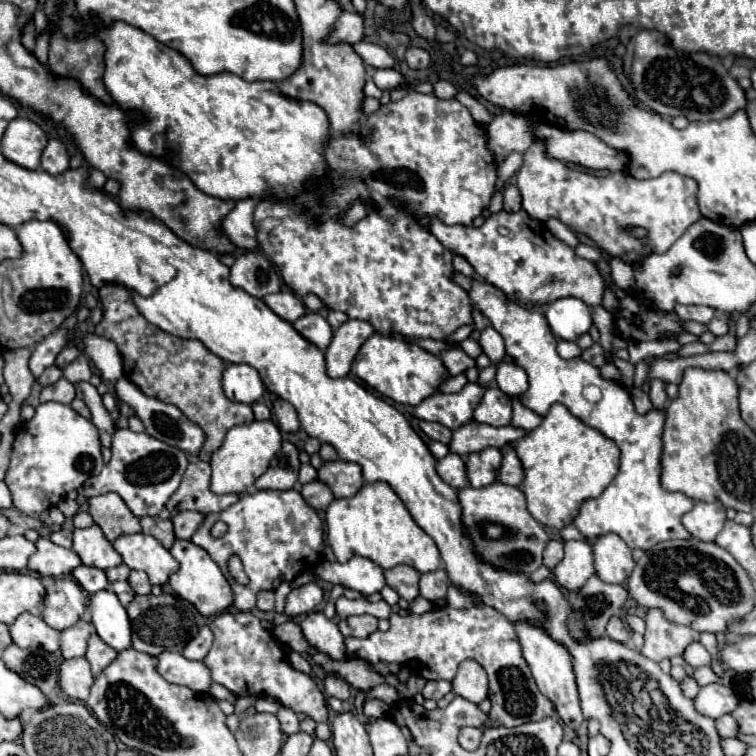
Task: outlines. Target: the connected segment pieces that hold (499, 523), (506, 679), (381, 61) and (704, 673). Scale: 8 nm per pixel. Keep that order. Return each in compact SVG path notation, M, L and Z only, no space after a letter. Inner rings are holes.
M501 481L483 489L467 487L459 491L459 503L463 507L461 515L465 531L475 541L475 549L483 561L523 573L533 573L541 567L541 555L549 543L549 535L545 533L545 527L527 511L525 493L519 487L503 485Z
M475 605L469 609L437 609L423 615L409 613L405 617L393 613L389 617L389 631L375 631L365 639L347 637L347 653L371 663L399 663L407 665L413 673L425 680L454 679L459 664L465 659L475 659L489 675L489 701L491 711L487 725L491 727L517 727L529 721L541 721L555 715L555 709L547 697L535 685L527 661L523 659L521 645L515 633L515 625L509 623L499 611L487 605Z
M359 41L353 45L355 51L359 53L359 57L363 57L363 61L375 69L379 67L395 67L395 59L381 47L381 45L375 45L375 43L369 43L369 41Z
M699 667L699 669L695 669L693 677L697 679L697 683L699 683L701 687L703 687L703 685L709 685L709 683L719 681L719 675L717 675L711 667Z

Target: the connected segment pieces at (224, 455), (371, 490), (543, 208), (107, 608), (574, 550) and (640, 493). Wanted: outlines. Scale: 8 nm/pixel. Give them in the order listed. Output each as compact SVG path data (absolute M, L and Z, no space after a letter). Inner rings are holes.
M253 421L227 431L223 445L211 455L211 491L217 495L243 495L267 471L269 461L281 449L281 433L273 421Z
M383 481L365 483L355 497L335 499L325 511L325 523L327 541L339 563L347 563L351 557L359 555L375 561L383 569L405 563L419 573L437 571L441 565L435 541L413 521L399 495Z
M539 141L523 153L523 165L517 173L517 189L523 197L523 209L531 217L539 221L559 217L565 225L577 233L589 235L601 249L629 265L639 265L643 255L649 251L667 251L685 233L685 229L701 217L695 201L697 185L691 177L673 171L645 181L635 181L631 175L621 171L607 177L593 177L569 169L563 161L547 159L545 147ZM633 225L649 231L647 241L633 239L633 235L625 231L625 227Z
M109 589L91 595L91 623L97 629L97 635L115 651L131 647L131 623L125 607L119 603L115 593Z
M567 541L565 557L553 569L555 581L565 589L575 591L583 587L591 575L595 575L591 545L587 541Z
M477 279L473 281L469 295L473 305L485 317L489 317L491 325L503 335L507 355L511 355L515 363L521 365L529 375L529 389L521 395L521 403L537 415L545 415L553 403L561 403L585 425L595 427L603 435L613 439L621 449L621 467L617 477L597 499L589 499L581 505L579 515L573 521L575 527L587 539L595 539L611 531L619 535L631 549L639 547L645 551L659 541L689 539L691 535L681 525L681 517L687 511L689 497L683 493L661 489L665 413L659 409L651 409L649 413L639 415L631 401L631 395L619 383L603 379L599 369L583 361L581 357L563 359L555 349L557 337L553 335L547 319L541 313L519 307L517 303L505 299L505 295L493 285Z

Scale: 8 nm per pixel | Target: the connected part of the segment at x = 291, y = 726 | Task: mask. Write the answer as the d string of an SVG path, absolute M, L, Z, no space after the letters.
M281 707L281 709L277 711L277 719L279 719L279 723L281 723L281 731L283 731L285 735L299 733L299 719L297 719L297 715L295 715L291 709Z

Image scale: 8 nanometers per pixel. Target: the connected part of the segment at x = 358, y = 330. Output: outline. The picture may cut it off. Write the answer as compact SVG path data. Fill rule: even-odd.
M349 319L335 333L333 341L325 351L327 373L331 377L347 377L351 363L361 349L361 345L375 333L373 325L367 321Z

